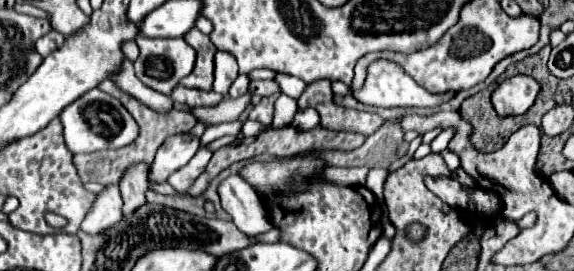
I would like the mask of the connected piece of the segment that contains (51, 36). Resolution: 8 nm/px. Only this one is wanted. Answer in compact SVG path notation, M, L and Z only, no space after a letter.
M50 31L48 35L44 35L44 37L40 37L38 41L36 41L36 51L42 55L42 57L46 57L50 51L54 51L54 49L58 49L58 47L62 47L62 43L64 43L64 37L58 33L58 31Z

